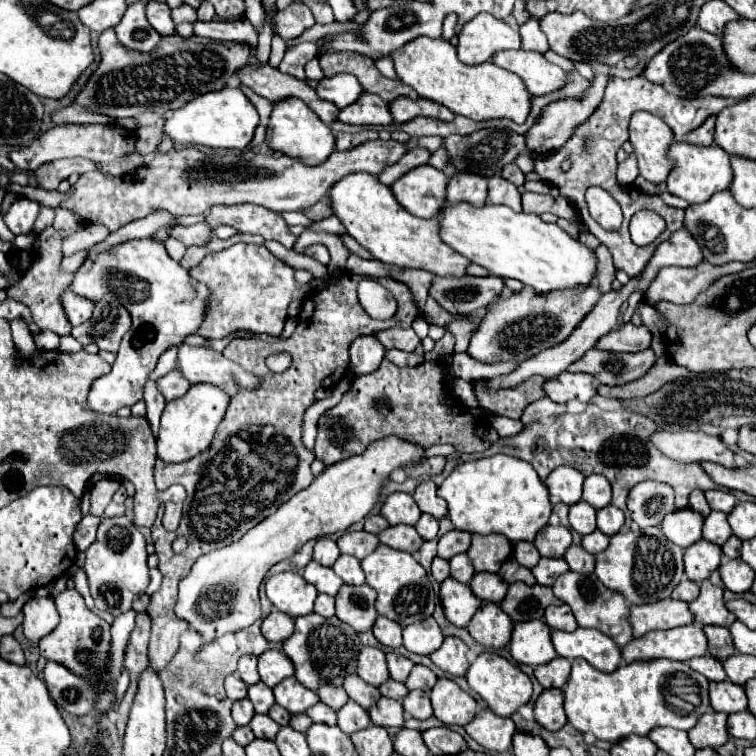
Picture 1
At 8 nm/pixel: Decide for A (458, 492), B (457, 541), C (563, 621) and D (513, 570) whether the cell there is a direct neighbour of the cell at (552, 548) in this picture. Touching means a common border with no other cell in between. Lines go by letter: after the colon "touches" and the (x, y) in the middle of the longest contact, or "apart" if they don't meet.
A: touches (539, 530)
B: apart
C: apart
D: apart

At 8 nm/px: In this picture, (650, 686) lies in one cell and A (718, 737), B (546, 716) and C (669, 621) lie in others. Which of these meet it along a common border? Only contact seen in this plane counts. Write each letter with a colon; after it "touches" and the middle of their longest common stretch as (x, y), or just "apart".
A: touches (698, 719)
B: touches (563, 705)
C: apart

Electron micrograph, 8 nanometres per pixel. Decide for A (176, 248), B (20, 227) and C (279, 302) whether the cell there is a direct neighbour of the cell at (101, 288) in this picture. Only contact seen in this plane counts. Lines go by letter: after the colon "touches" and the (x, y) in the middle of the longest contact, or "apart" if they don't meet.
A: touches (168, 253)
B: apart
C: touches (210, 296)

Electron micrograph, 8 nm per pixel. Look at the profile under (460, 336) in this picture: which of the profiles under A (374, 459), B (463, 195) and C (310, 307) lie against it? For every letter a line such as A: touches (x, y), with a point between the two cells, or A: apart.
A: apart
B: apart
C: apart

